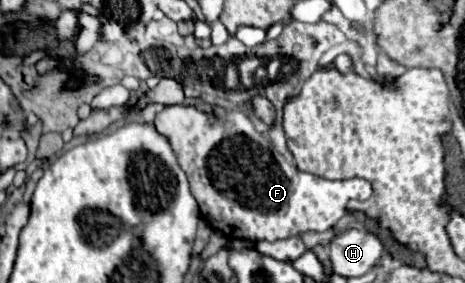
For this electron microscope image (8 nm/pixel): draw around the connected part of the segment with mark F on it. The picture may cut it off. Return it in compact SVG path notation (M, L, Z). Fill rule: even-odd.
M172 105L156 115L154 125L170 141L178 165L188 175L202 217L228 239L276 241L308 231L320 233L342 219L350 199L364 201L372 195L364 179L328 181L288 165L284 157L276 157L268 137L254 129L244 111L228 113L218 107L214 115L206 115L192 107Z

